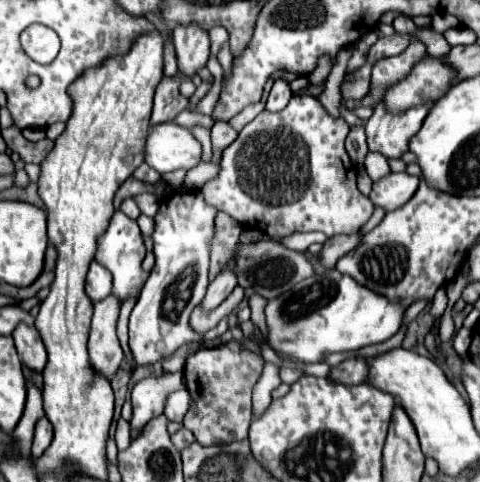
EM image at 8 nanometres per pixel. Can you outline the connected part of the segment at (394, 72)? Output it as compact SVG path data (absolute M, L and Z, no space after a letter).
M414 38L414 40L410 40L410 44L404 52L384 58L384 60L378 60L372 68L370 92L368 92L368 96L364 96L358 102L358 106L378 104L378 100L382 100L386 90L392 84L398 84L402 78L406 78L410 74L410 70L414 68L414 64L418 64L424 58L426 58L426 46Z

